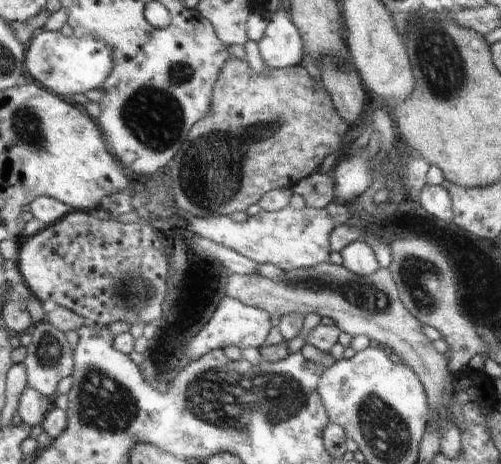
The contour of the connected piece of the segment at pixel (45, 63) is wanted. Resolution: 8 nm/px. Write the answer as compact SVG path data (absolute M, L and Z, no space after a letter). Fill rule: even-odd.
M42 29L26 45L25 67L34 80L38 81L38 84L44 85L46 89L56 93L58 97L81 102L87 92L98 89L102 85L102 81L106 81L110 77L114 67L114 49L112 44L108 45L96 37L94 39L92 37L76 37L76 33L64 35L60 31Z

